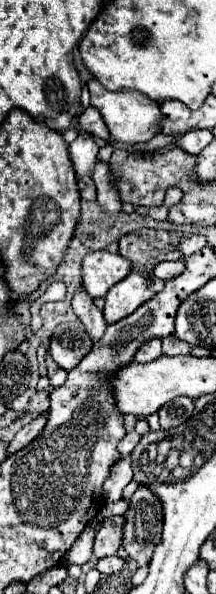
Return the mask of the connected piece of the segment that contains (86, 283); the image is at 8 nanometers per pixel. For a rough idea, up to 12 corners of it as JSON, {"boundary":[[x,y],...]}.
{"boundary":[[107,250],[83,260],[83,288],[91,298],[131,272],[131,262]]}

